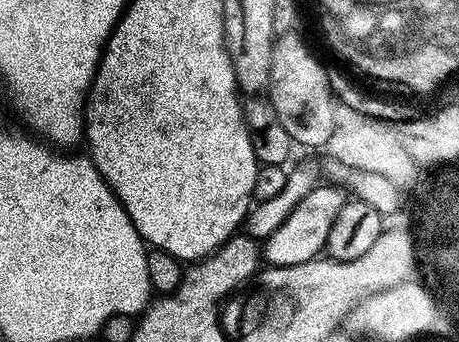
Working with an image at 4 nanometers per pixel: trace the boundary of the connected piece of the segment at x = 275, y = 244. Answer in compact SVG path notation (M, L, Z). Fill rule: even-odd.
M318 184L292 209L291 214L263 242L263 258L270 266L293 266L317 258L327 245L335 218L347 201L346 191L335 184Z

